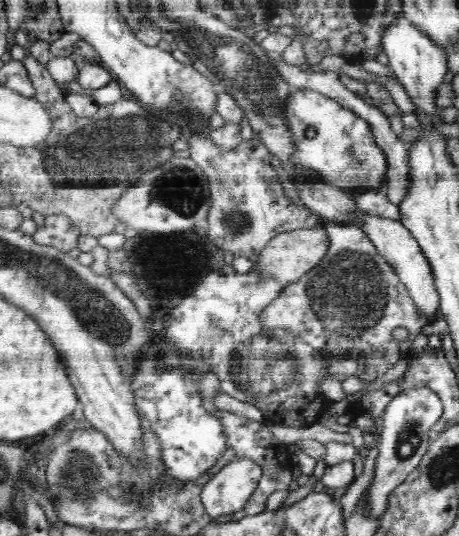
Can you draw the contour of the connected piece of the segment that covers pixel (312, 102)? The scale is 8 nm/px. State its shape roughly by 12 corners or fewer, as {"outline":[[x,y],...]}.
{"outline":[[302,88],[284,103],[298,173],[348,195],[387,181],[372,125]]}

